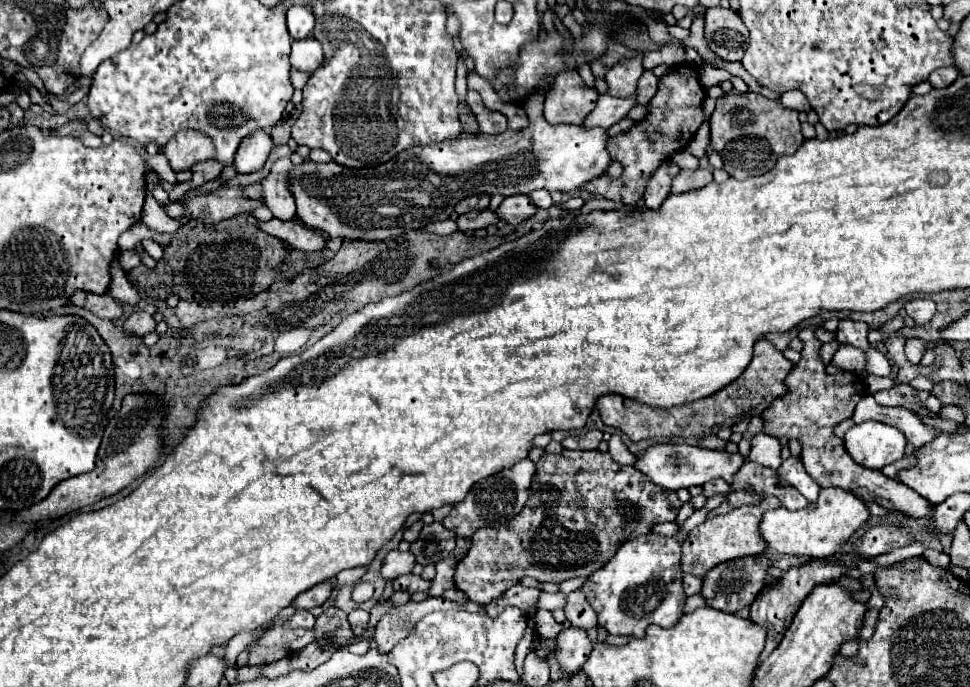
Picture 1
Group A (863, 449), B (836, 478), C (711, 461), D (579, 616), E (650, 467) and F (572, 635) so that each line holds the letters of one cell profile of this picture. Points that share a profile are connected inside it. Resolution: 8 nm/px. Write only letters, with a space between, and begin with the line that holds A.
A
B
C E
D
F

